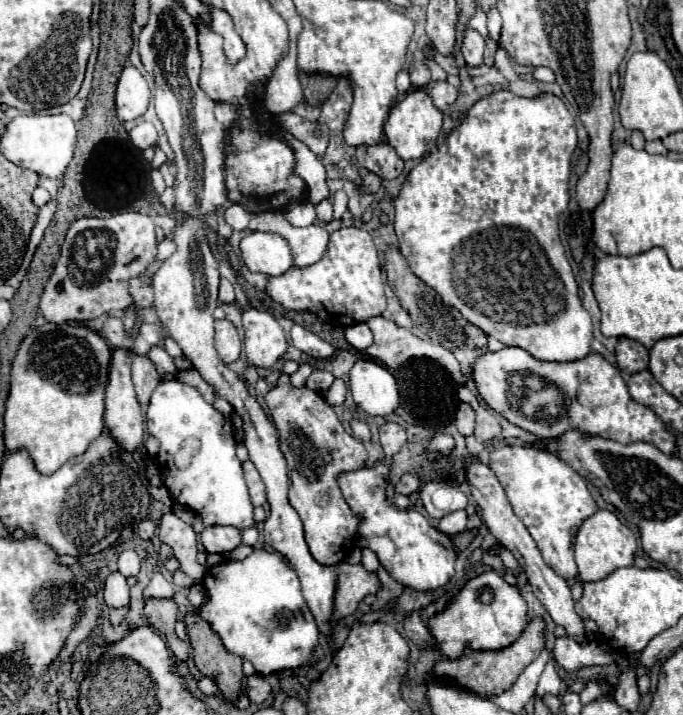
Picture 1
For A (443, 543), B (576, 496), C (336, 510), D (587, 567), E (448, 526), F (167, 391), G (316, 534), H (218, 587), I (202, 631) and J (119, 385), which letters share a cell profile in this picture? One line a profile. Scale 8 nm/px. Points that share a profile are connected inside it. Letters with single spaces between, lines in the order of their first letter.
A
B
C G
D
E
F
H
I
J

